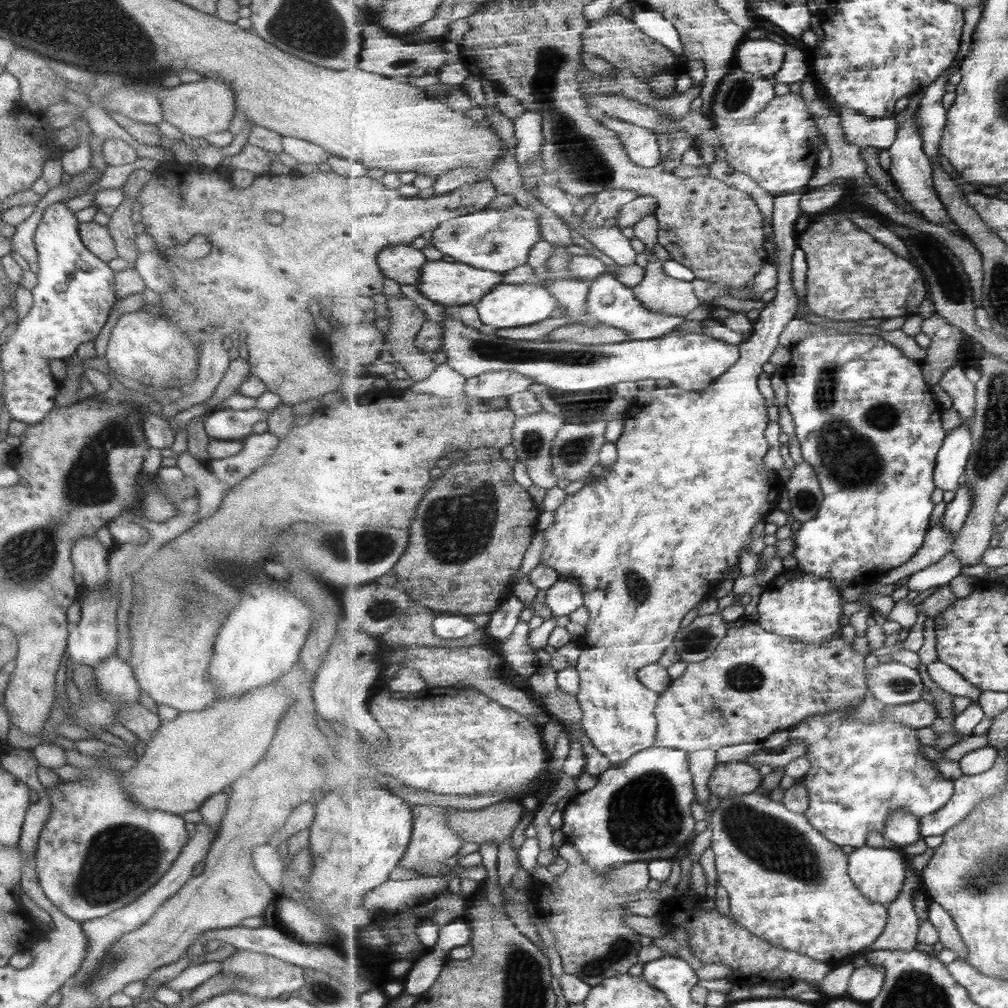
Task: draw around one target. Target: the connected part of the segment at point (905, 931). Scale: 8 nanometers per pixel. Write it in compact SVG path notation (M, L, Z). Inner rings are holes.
M894 846L902 853L907 864L908 874L903 891L896 902L889 904L891 922L887 931L872 944L872 950L914 949L918 946L923 920L916 911L916 895L923 886L923 877L913 867L912 857L904 849Z

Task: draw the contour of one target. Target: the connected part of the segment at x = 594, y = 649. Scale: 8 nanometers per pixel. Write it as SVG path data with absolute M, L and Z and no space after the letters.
M805 187L792 194L777 196L773 225L775 226L775 239L777 246L779 246L775 262L779 266L780 284L777 287L777 297L767 303L761 311L760 318L756 320L754 334L745 343L741 344L740 360L730 371L717 379L712 386L705 388L704 392L692 392L678 386L671 386L670 388L656 387L652 391L640 391L638 400L627 413L628 422L624 435L617 443L620 453L619 461L614 466L607 468L607 471L602 477L599 477L595 485L586 485L576 494L568 495L565 502L556 510L556 521L552 527L545 530L544 535L547 546L542 552L541 563L555 568L566 577L578 578L581 581L580 585L586 591L585 604L589 609L590 619L587 631L581 640L584 653L579 658L576 666L581 674L582 681L582 690L580 690L578 698L582 708L585 710L583 730L595 747L610 759L611 763L614 763L616 767L624 765L635 754L654 747L657 743L657 736L659 736L659 718L655 712L659 708L661 693L647 688L639 679L639 673L652 664L660 663L660 660L664 658L664 654L675 645L686 614L690 610L694 610L703 600L712 597L722 581L730 579L726 578L726 570L734 568L734 566L741 568L739 556L744 549L752 549L762 555L762 552L768 548L766 542L764 542L764 536L760 538L753 536L753 530L757 524L766 520L769 514L772 515L778 511L778 500L780 500L782 489L787 488L787 482L778 476L776 472L766 468L766 454L770 452L770 444L768 444L768 438L766 438L766 428L770 424L770 414L768 414L768 404L766 404L768 398L760 392L758 380L760 380L760 374L764 372L764 366L771 362L771 358L779 349L781 345L780 337L786 330L786 326L797 318L799 312L800 294L796 290L796 286L794 286L794 271L795 254L801 247L799 245L801 233L796 229L796 224L804 216L800 202L808 192L810 192L810 188Z

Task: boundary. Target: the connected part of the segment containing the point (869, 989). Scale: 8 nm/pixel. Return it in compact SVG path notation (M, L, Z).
M872 964L857 968L850 985L850 998L869 1005L883 993L886 979L887 973L878 972Z

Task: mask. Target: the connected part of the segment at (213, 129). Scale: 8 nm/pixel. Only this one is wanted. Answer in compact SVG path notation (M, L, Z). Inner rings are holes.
M204 77L201 81L180 83L175 87L157 92L162 118L192 138L205 138L209 134L224 132L236 116L235 94L229 84Z

